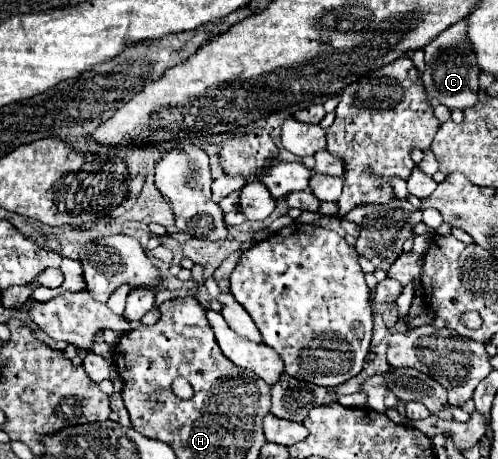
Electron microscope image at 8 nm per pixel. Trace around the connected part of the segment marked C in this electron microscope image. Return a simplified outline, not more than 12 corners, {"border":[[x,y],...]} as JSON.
{"border":[[468,22],[424,48],[424,88],[448,108],[478,102]]}

